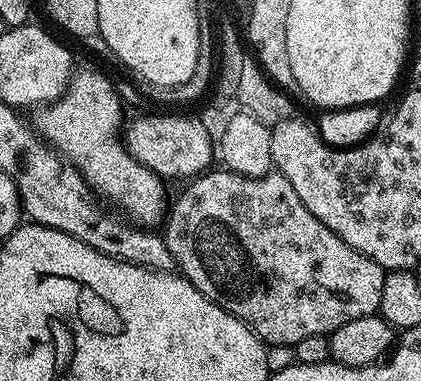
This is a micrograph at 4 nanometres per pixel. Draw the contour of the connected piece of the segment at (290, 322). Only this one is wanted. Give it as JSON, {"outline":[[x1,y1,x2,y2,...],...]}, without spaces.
{"outline":[[226,169,215,170,208,170,194,178,172,209,170,206,169,214,165,219,165,228,167,227,165,238,169,245,169,253,173,253,175,258,175,267,181,272,183,278,189,280,205,298,221,305,229,313,236,315,243,323,248,323,255,330,256,335,267,345,272,343,294,345,297,341,301,341,301,337,330,336,331,332,337,330,341,325,345,325,345,321,357,321,357,317,374,315,378,312,381,301,381,285,385,274,383,267,377,265,377,261,357,253,357,249,345,245,345,241,341,241,341,237,337,237,337,233,333,233,333,229,321,225,321,221,317,221,317,217,313,217,313,213,309,213,309,209,305,209,301,197,297,197,293,185,289,185,289,181,285,181,283,175,272,173,254,179]]}

